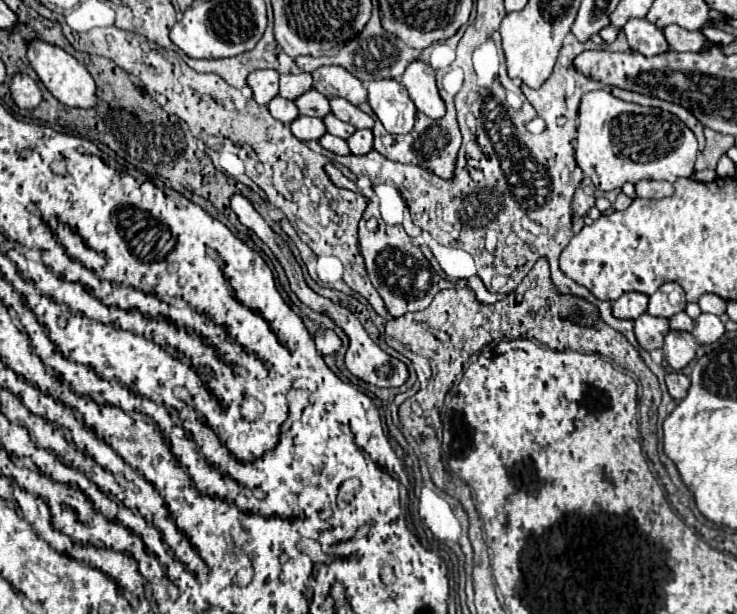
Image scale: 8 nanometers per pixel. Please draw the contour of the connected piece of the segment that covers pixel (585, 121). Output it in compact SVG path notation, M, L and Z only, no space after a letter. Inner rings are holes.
M605 90L587 92L581 98L575 154L577 166L601 192L621 188L625 182L635 184L643 178L667 182L677 178L713 182L717 178L713 170L693 170L697 158L697 140L677 116L659 108L645 108L619 100Z

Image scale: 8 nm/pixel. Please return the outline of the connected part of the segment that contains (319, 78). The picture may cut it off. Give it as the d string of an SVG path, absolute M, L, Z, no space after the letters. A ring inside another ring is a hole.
M323 66L313 72L315 90L325 94L327 98L345 98L351 104L359 106L367 100L367 90L363 82L359 82L353 74L349 74L341 66Z

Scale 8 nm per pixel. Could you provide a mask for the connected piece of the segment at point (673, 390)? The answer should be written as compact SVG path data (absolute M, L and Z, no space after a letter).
M671 372L665 376L665 384L667 384L667 390L671 394L671 398L675 402L683 400L687 396L687 390L689 390L689 378L683 374L683 372Z

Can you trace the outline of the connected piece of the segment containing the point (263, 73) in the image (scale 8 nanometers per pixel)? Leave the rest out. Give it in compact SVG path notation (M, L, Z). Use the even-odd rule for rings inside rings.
M255 70L249 74L247 82L261 106L267 106L279 94L279 74L275 70Z

